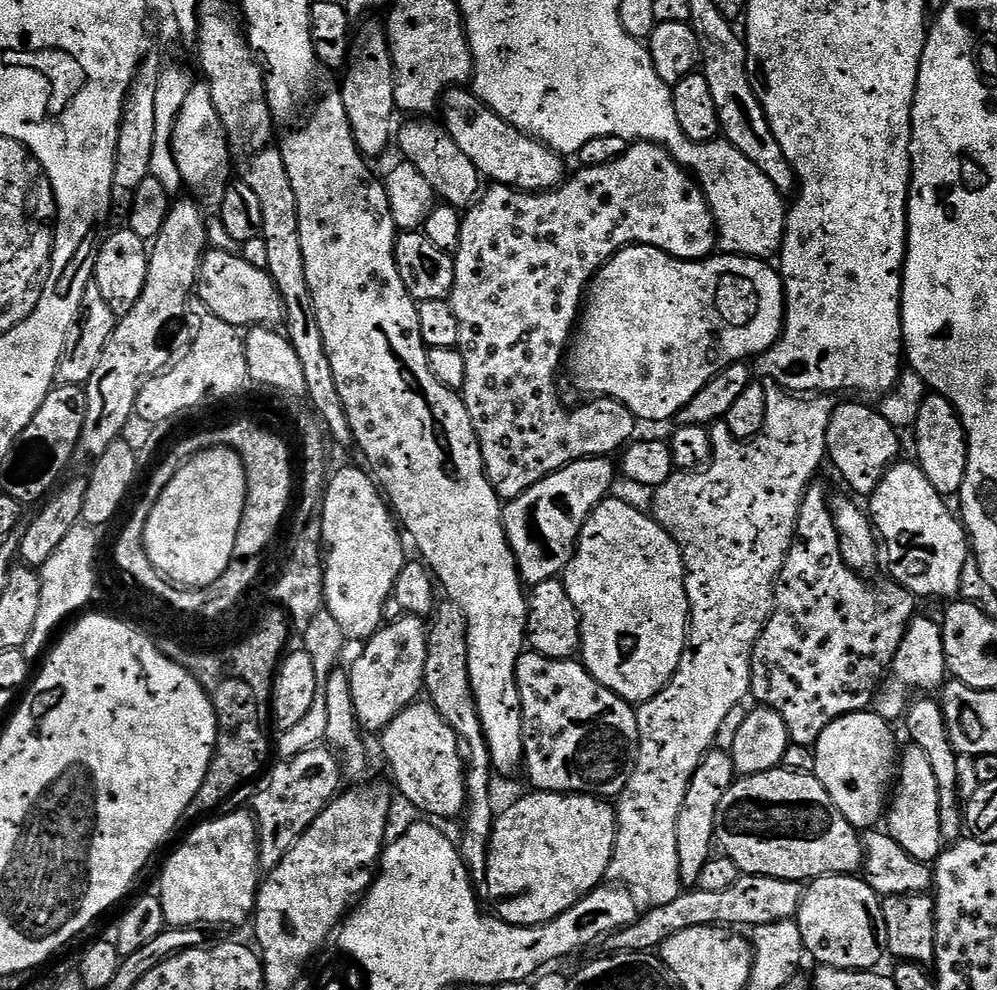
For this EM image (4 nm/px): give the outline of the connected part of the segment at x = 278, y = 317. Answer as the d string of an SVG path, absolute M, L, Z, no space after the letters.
M209 249L200 264L200 278L196 282L195 291L198 296L200 292L200 300L204 303L205 309L214 313L216 317L222 318L228 325L234 325L237 328L275 327L283 321L284 303L273 279L265 269L251 266L243 255Z

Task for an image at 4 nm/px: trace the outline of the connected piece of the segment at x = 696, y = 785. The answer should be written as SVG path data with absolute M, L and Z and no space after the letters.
M713 750L705 754L704 761L698 766L694 778L688 784L686 790L686 802L682 802L682 810L678 814L678 866L680 870L680 882L685 889L692 890L697 887L706 870L706 862L714 855L714 845L716 839L716 819L720 817L720 803L722 798L730 790L730 786L736 783L738 773L731 755L727 751L719 752Z

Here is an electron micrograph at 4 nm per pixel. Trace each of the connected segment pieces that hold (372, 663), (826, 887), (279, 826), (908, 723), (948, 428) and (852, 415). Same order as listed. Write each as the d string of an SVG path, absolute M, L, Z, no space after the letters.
M404 614L399 618L401 620L396 620L393 624L385 623L367 640L363 645L364 653L353 662L352 668L350 667L354 710L358 714L361 729L368 734L383 733L384 729L390 726L390 722L394 722L400 712L417 703L425 691L429 629L421 617Z
M859 875L819 876L811 881L794 919L802 930L805 953L813 956L817 965L867 972L879 969L889 955L882 897Z
M327 746L308 748L305 752L297 752L279 762L281 764L273 763L267 769L250 805L250 811L256 818L260 837L260 863L265 873L276 869L294 842L298 842L298 838L312 825L314 818L318 818L318 814L322 814L324 807L331 804L341 791L341 761Z
M919 698L913 699L911 701L911 704L908 705L907 713L902 720L902 724L903 724L903 726L905 725L906 727L908 727L908 732L910 735L912 735L911 743L913 745L915 745L915 747L920 748L926 754L926 758L930 758L930 767L932 767L932 769L934 769L934 778L938 778L938 790L940 791L940 838L941 838L941 841L955 842L955 841L961 839L961 837L963 837L966 832L966 812L965 812L965 809L962 807L962 800L961 800L961 804L960 804L959 794L956 793L956 791L958 791L960 788L960 764L959 764L959 762L961 763L961 761L958 759L958 753L956 751L955 746L950 742L950 738L948 737L948 727L946 726L946 718L944 717L944 710L943 710L941 701L939 699L936 699L936 700L919 700Z
M925 395L922 410L918 410L918 418L914 425L915 432L914 460L924 471L926 478L930 478L930 486L934 486L934 490L938 490L938 494L945 498L952 498L955 492L957 495L964 487L970 442L966 438L956 407L944 396Z
M839 404L832 410L830 426L826 430L827 459L832 460L840 476L857 492L857 497L871 497L872 491L882 482L888 469L897 463L901 433L886 422L883 411L867 408L864 404Z

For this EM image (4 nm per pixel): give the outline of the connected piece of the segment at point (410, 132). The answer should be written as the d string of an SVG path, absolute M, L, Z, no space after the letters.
M414 118L409 121L396 132L396 146L404 154L403 159L422 174L443 203L448 203L457 210L467 209L481 193L480 172L470 162L470 158L459 150L441 123L434 123L430 118Z

